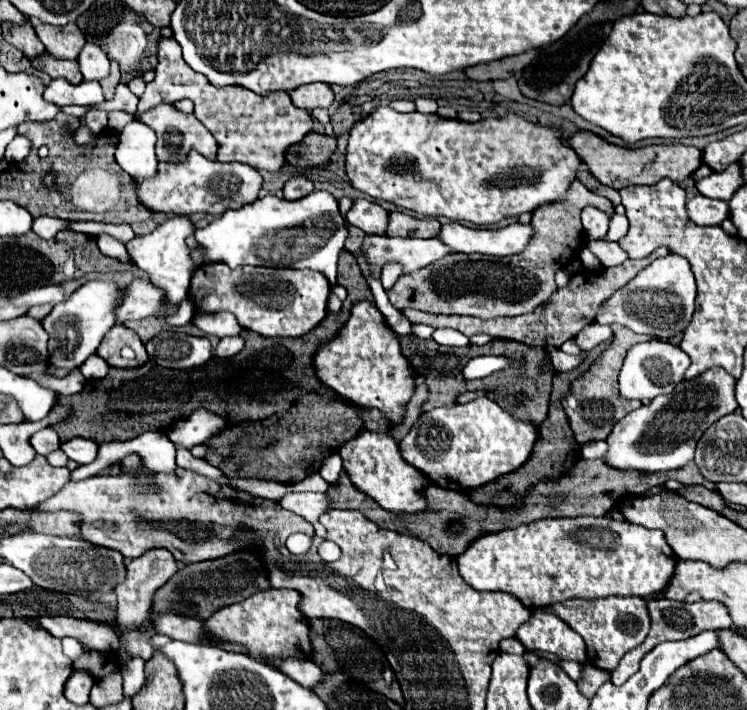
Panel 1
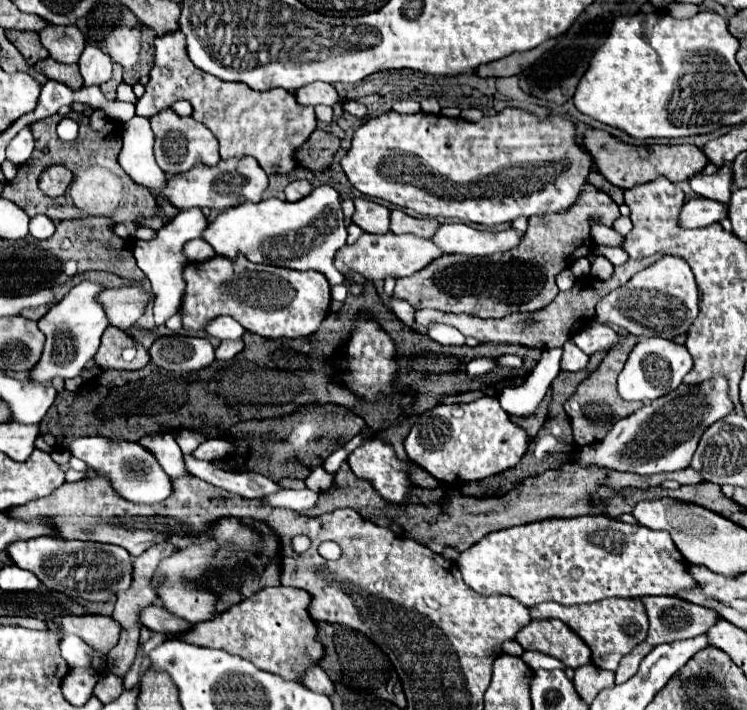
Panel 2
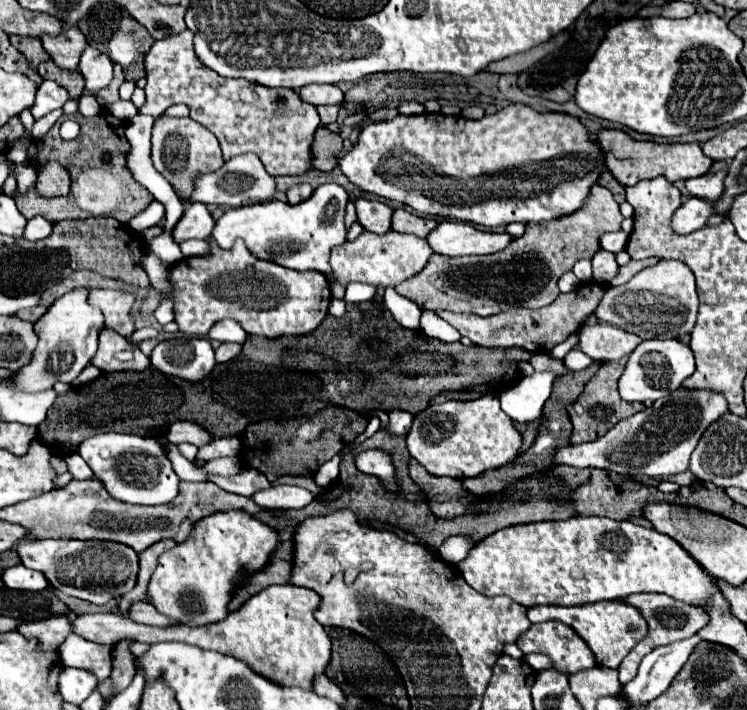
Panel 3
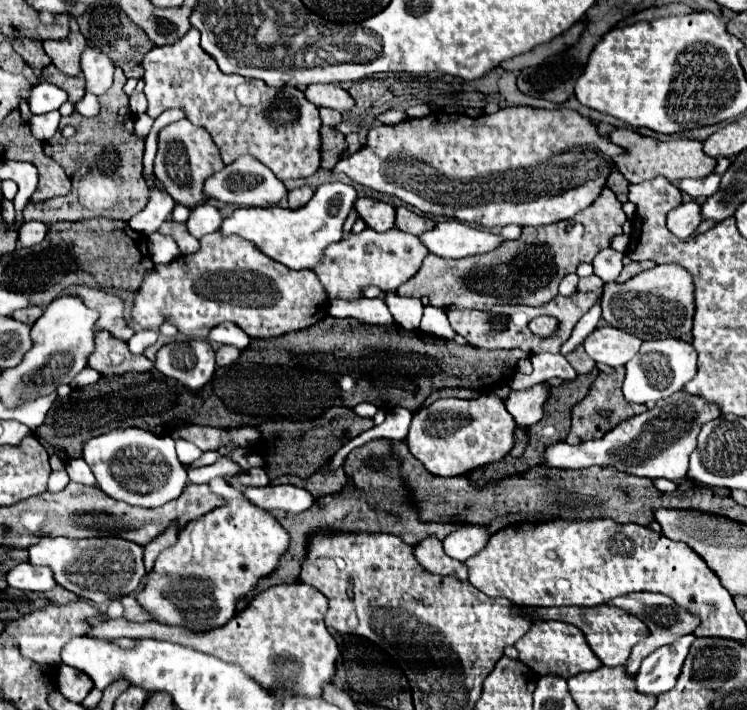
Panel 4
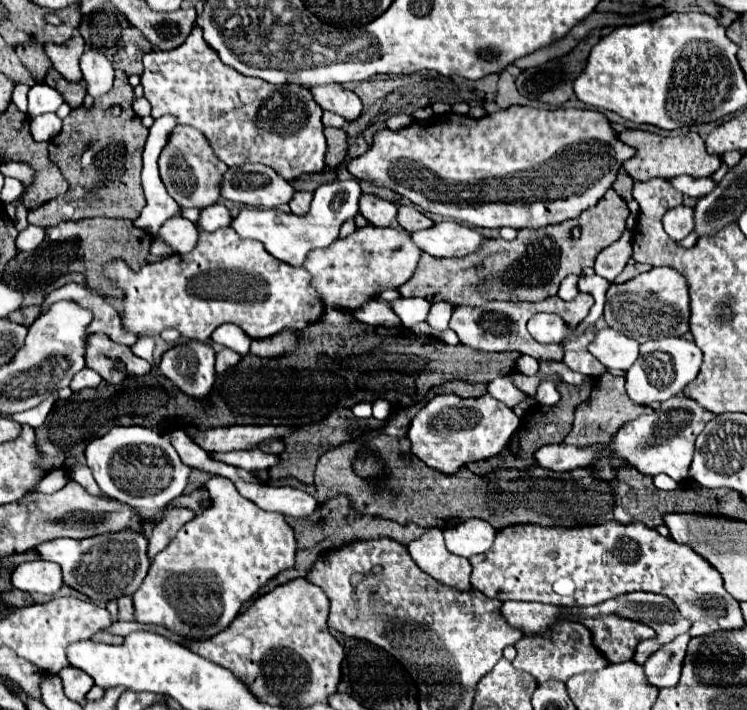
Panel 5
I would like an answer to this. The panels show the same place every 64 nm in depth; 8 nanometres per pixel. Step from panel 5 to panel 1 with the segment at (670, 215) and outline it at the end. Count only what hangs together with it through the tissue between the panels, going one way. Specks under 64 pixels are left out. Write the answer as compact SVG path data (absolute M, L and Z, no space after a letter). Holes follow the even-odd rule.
M694 196L688 200L688 216L698 226L718 226L722 220L728 218L728 202L724 200L712 200L706 196Z

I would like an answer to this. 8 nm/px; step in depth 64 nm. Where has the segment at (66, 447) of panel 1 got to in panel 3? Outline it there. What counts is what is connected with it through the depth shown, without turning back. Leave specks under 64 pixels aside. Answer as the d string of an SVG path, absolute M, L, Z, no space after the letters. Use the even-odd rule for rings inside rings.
M98 434L86 438L78 446L78 454L92 468L94 476L104 482L106 490L128 504L144 504L158 506L170 502L178 494L178 476L174 474L162 444L156 438L136 436L136 434Z

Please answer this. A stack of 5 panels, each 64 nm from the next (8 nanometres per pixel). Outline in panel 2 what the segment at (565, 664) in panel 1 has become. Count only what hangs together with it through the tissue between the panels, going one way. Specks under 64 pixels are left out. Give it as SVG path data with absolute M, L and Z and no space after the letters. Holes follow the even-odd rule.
M525 651L524 654L522 655L522 660L523 657L524 657L524 662L528 666L530 666L530 668L532 667L534 671L539 669L545 669L545 670L566 669L565 665L561 661L546 654L543 654L541 652Z

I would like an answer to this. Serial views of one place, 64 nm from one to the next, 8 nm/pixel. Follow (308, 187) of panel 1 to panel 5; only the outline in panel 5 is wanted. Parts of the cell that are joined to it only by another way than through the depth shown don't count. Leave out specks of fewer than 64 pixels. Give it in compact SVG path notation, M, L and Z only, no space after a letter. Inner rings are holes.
M302 190L302 192L296 192L292 202L290 202L290 210L294 214L306 214L308 208L310 208L310 202L312 202L312 192L308 190Z

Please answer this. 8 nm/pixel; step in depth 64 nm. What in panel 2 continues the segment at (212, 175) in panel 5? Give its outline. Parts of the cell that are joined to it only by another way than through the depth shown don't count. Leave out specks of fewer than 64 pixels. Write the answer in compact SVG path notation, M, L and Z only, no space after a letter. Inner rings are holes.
M164 108L158 114L150 116L150 126L152 132L156 136L156 144L154 144L154 156L158 166L166 172L166 174L180 174L190 170L198 160L204 162L206 166L216 166L220 162L218 156L218 140L214 138L214 134L210 134L198 120L194 120L192 116L178 116L172 108Z

